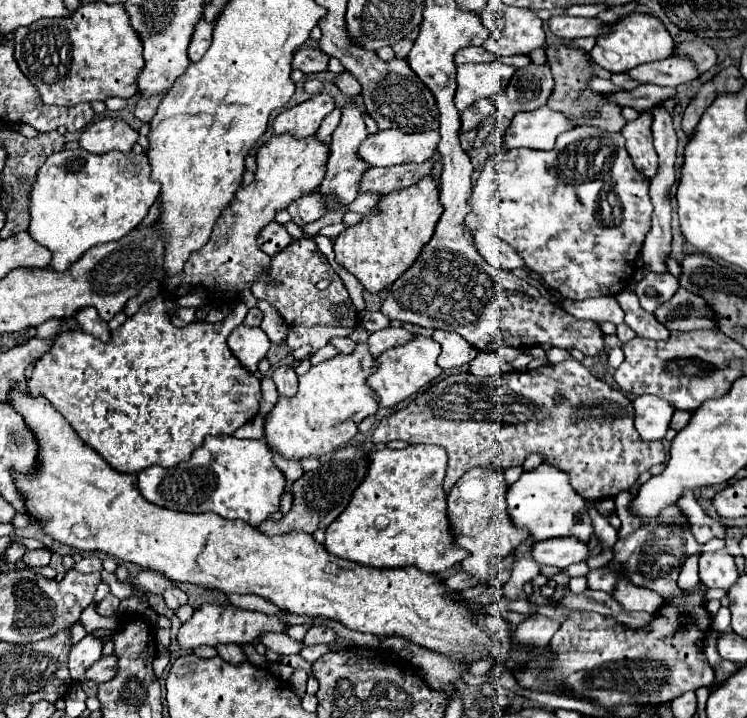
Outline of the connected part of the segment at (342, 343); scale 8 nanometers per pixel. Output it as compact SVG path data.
M333 337L329 339L329 343L339 351L339 353L351 353L355 349L355 341L351 341L349 337Z

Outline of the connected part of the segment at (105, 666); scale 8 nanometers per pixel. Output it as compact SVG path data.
M109 655L109 657L101 657L95 665L91 665L91 669L87 671L87 679L93 679L97 683L105 683L111 677L117 675L117 657Z

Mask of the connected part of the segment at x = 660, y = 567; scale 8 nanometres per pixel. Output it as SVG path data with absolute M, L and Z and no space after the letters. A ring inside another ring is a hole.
M621 491L615 497L615 513L621 519L619 539L615 543L615 559L611 563L625 565L625 575L641 587L649 587L657 591L663 599L671 599L679 595L677 577L687 557L695 555L699 551L699 543L695 543L695 537L691 533L691 523L683 515L683 511L677 505L665 507L657 517L645 519L635 517L631 513L631 501L635 493L633 491ZM665 545L665 547L663 547Z

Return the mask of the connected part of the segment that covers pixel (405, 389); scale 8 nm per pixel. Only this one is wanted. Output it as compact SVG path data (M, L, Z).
M417 335L413 341L409 341L403 347L395 347L383 355L377 357L377 373L369 377L369 385L375 391L379 399L379 407L395 407L413 393L417 393L423 385L439 377L443 371L437 365L437 357L441 353L441 345L433 341L431 337L421 337Z

